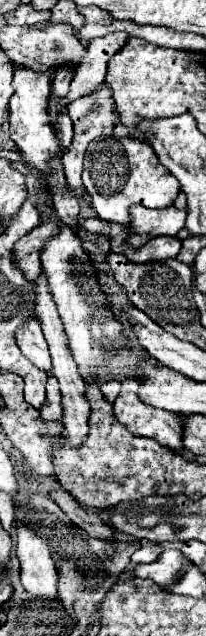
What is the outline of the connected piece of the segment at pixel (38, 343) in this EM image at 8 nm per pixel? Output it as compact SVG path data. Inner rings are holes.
M32 317L22 329L16 331L16 343L20 347L20 351L40 369L50 371L52 369L52 361L50 361L50 353L46 347L46 339L42 335L40 323L36 321L36 317Z

